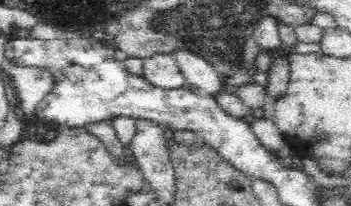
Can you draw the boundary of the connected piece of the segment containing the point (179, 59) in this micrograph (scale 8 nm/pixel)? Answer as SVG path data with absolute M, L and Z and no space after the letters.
M180 51L175 53L177 66L180 68L184 81L196 88L194 93L208 96L214 101L225 91L226 85L220 79L218 72L202 57L190 52Z

